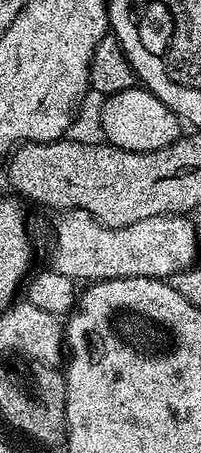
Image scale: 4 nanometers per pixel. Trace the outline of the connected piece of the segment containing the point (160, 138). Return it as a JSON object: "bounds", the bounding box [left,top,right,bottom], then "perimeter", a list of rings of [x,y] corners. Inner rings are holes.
{"bounds":[100,86,182,152],"perimeter":[[[143,86],[116,92],[103,103],[104,109],[100,112],[100,124],[104,127],[103,139],[116,148],[127,152],[153,152],[170,146],[182,135],[180,117],[175,116],[153,92]]]}

